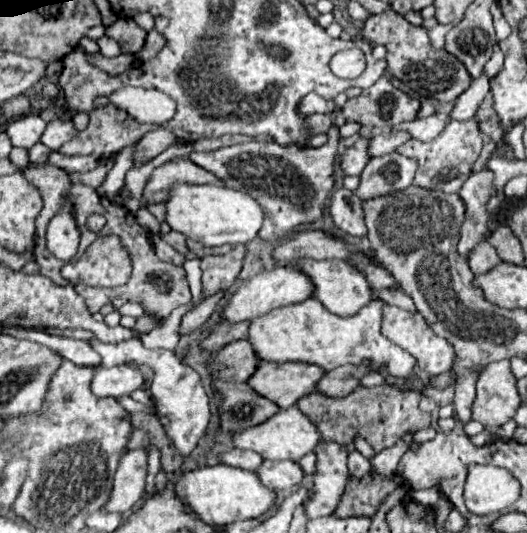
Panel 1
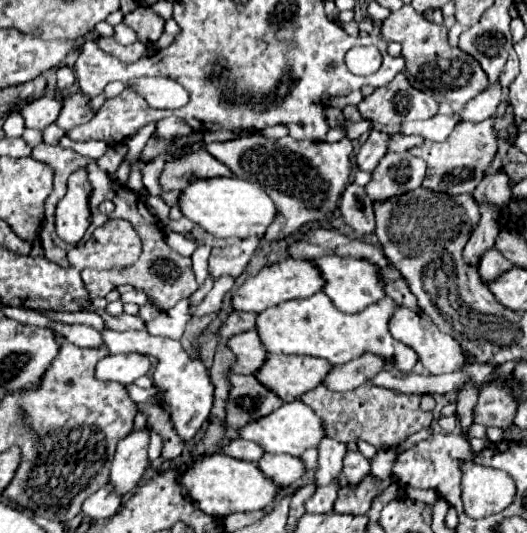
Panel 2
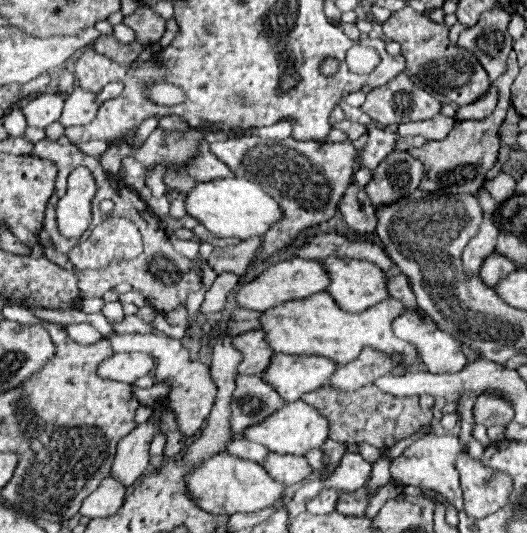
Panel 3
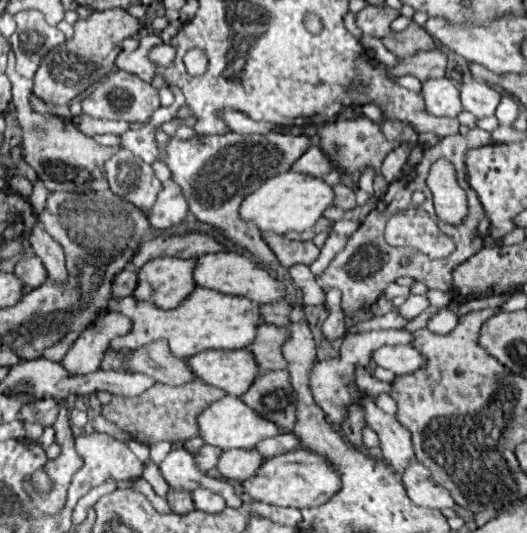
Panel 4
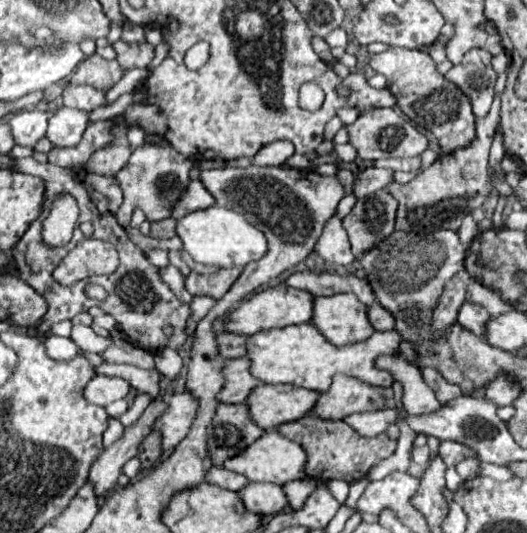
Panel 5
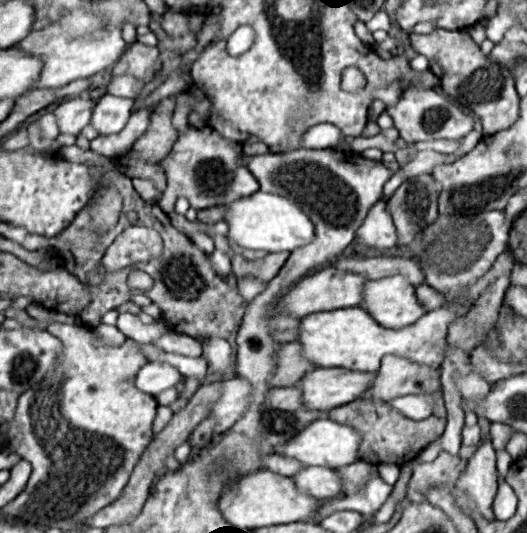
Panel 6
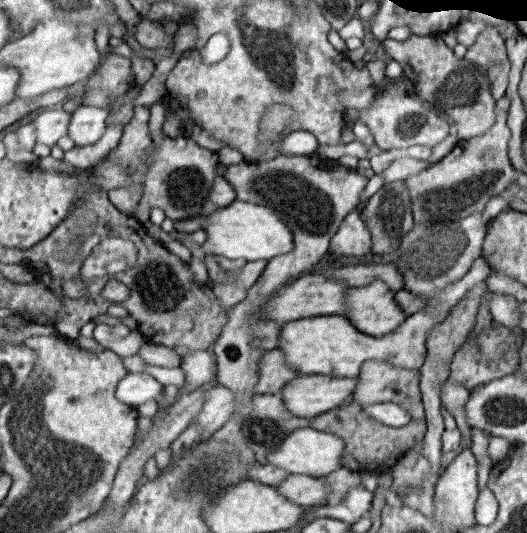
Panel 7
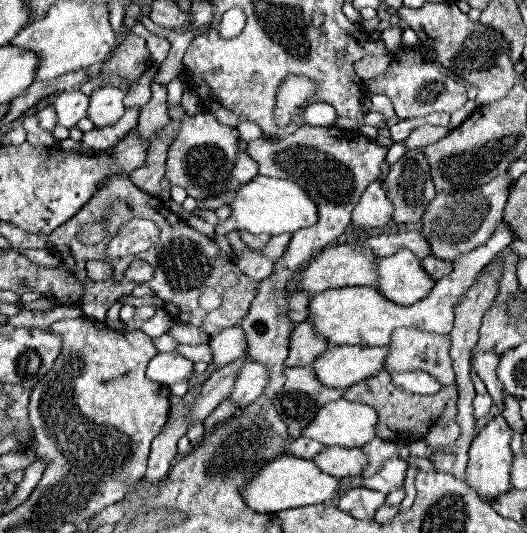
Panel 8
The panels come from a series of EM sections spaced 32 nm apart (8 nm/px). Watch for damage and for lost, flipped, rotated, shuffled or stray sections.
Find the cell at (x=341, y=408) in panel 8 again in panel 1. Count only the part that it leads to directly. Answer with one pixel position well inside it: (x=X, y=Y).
(x=287, y=436)

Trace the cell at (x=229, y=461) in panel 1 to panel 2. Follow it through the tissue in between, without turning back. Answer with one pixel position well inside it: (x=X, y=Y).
(x=237, y=449)

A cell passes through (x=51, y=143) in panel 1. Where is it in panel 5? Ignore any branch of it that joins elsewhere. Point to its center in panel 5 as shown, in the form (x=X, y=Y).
(x=66, y=128)

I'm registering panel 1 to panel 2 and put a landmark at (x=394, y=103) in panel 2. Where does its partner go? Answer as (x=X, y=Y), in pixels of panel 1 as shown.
(x=380, y=105)

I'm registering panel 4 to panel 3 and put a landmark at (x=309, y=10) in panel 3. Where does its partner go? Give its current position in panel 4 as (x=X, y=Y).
(x=212, y=6)

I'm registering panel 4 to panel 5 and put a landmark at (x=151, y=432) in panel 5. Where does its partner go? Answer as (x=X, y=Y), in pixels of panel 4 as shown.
(x=349, y=399)

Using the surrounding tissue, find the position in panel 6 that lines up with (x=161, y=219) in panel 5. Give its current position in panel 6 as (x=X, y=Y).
(x=205, y=206)

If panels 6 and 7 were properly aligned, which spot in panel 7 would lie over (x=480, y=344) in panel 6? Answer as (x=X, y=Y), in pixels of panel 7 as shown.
(x=459, y=350)

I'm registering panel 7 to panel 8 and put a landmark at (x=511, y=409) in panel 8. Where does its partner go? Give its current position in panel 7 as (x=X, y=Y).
(x=479, y=445)

